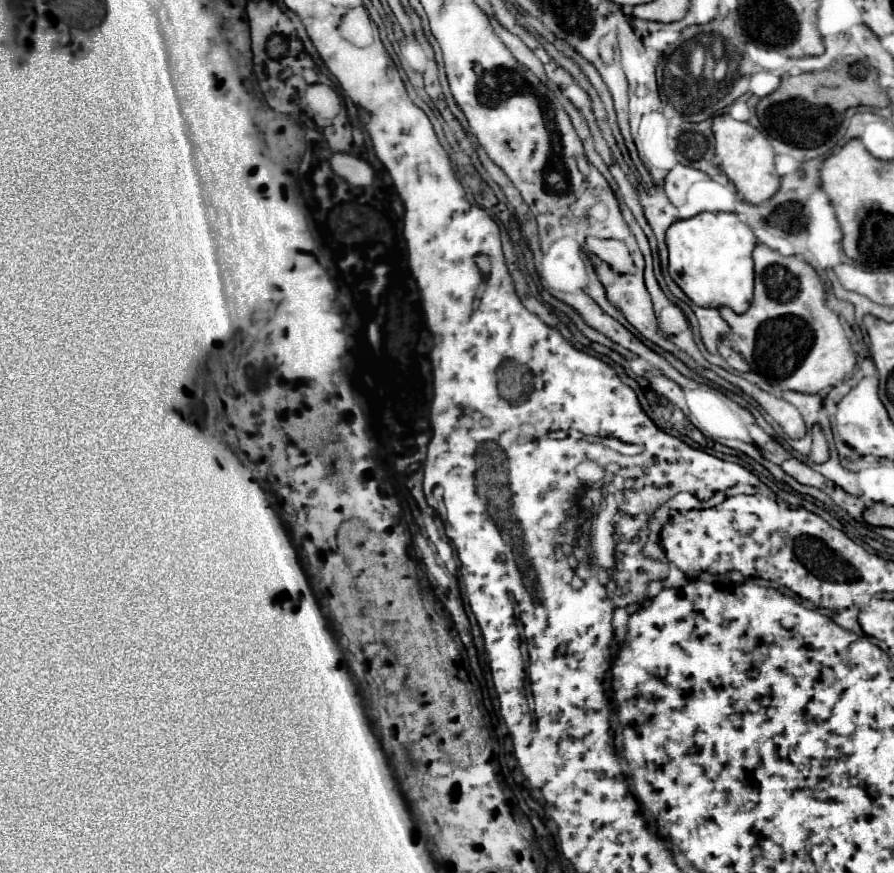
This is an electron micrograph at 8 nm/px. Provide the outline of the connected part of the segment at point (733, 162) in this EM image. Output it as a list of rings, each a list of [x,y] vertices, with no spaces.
[[[720,114],[714,118],[712,132],[716,138],[718,164],[726,172],[726,176],[732,180],[738,194],[752,204],[760,204],[772,198],[780,188],[780,176],[774,168],[774,150],[768,138],[760,130],[756,130],[752,124],[738,122],[728,114]]]

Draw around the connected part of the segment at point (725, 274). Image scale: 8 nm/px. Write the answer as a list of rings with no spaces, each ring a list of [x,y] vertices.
[[[702,212],[694,218],[678,220],[666,232],[665,242],[670,252],[668,272],[696,306],[728,306],[736,314],[748,310],[754,290],[752,250],[756,246],[756,236],[738,220],[738,214]]]

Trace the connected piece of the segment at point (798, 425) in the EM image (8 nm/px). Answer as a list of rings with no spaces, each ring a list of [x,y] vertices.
[[[716,366],[716,374],[722,376],[724,380],[732,382],[734,386],[738,386],[738,388],[740,388],[742,392],[746,392],[748,396],[752,396],[752,398],[782,426],[782,430],[786,432],[788,438],[798,440],[798,438],[804,438],[804,436],[806,436],[804,418],[802,418],[802,414],[800,414],[790,402],[786,402],[786,400],[782,400],[782,398],[776,398],[776,396],[760,390],[756,384],[752,384],[752,382],[740,378],[740,376],[734,376],[734,374],[718,368],[718,366]]]

